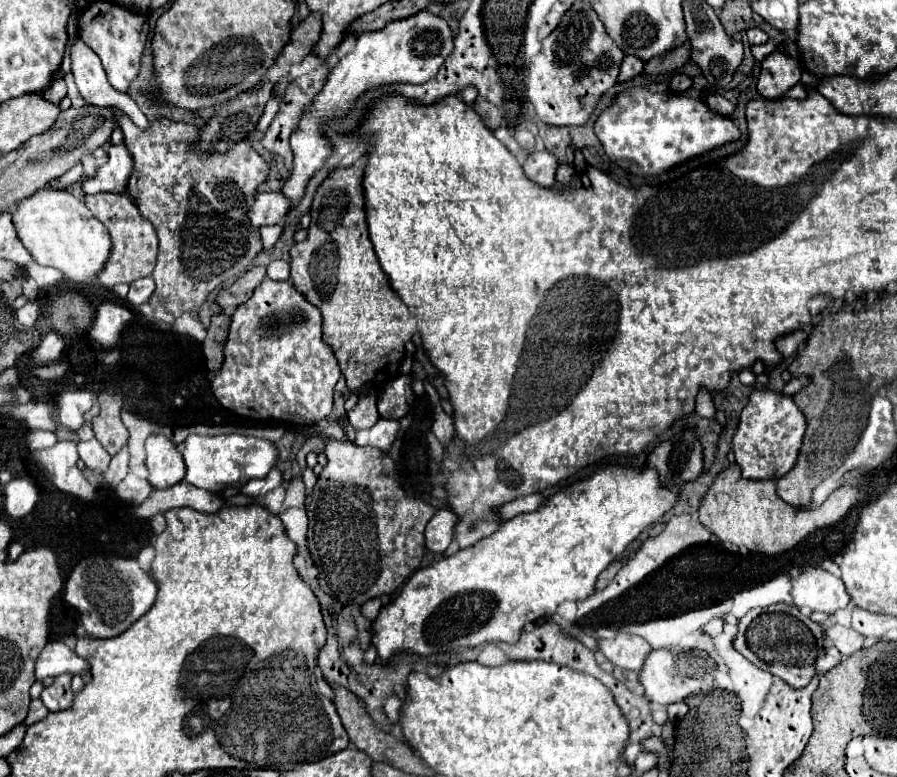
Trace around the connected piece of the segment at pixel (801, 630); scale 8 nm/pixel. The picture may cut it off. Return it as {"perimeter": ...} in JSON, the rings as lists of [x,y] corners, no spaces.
{"perimeter":[[[771,604],[765,606],[765,612],[757,612],[757,616],[749,616],[749,624],[745,624],[745,640],[733,640],[733,646],[739,654],[749,648],[749,662],[757,668],[779,676],[789,686],[803,688],[815,676],[815,660],[817,660],[817,634],[811,628],[809,620],[803,620],[797,606],[791,604]]]}

